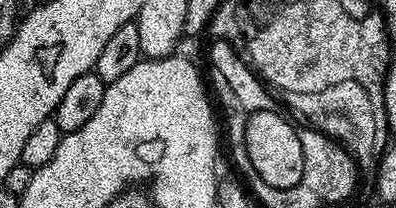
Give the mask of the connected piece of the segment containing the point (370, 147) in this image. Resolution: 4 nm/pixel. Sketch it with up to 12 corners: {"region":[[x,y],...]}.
{"region":[[358,80],[284,99],[342,145],[359,173],[377,173],[376,100]]}

